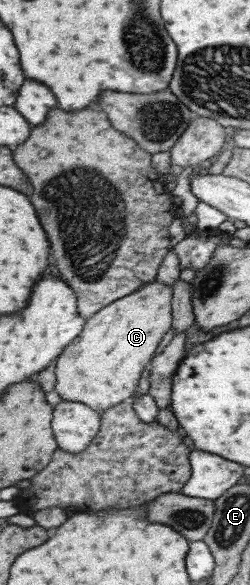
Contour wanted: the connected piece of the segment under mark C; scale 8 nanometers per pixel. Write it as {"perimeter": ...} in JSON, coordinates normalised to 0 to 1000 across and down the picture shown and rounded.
{"perimeter":[[[616,479],[372,537],[340,550],[328,568],[264,591],[256,605],[240,605],[228,614],[216,668],[240,675],[248,685],[320,687],[404,708],[488,687],[524,684],[556,665],[552,653],[584,622],[608,615],[616,598],[632,595],[640,581],[688,557],[688,508],[692,491]]]}

